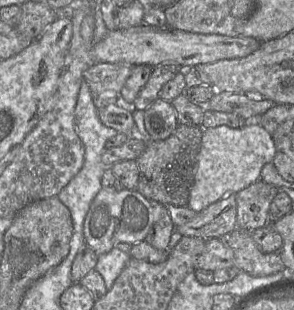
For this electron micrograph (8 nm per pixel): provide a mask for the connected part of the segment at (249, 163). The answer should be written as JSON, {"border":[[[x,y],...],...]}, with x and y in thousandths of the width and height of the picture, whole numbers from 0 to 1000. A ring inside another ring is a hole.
{"border":[[[857,390],[810,416],[769,403],[690,416],[639,668],[673,687],[769,629],[867,590],[884,577],[895,535],[922,523],[935,497],[922,435],[878,394]]]}

